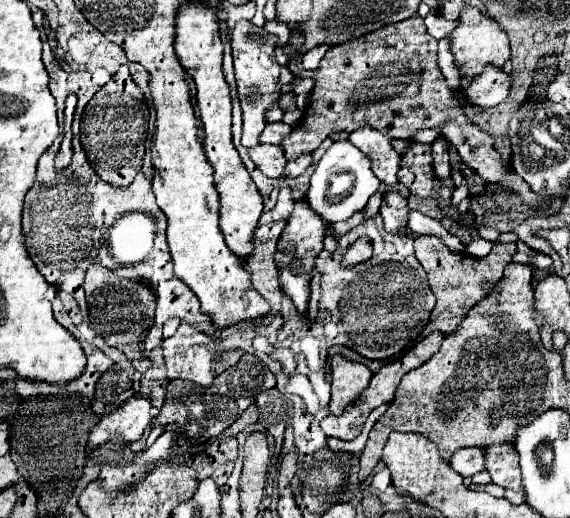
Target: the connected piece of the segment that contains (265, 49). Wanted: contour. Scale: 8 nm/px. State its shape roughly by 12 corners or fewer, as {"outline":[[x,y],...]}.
{"outline":[[247,19],[231,33],[245,147],[281,97],[273,33]]}

